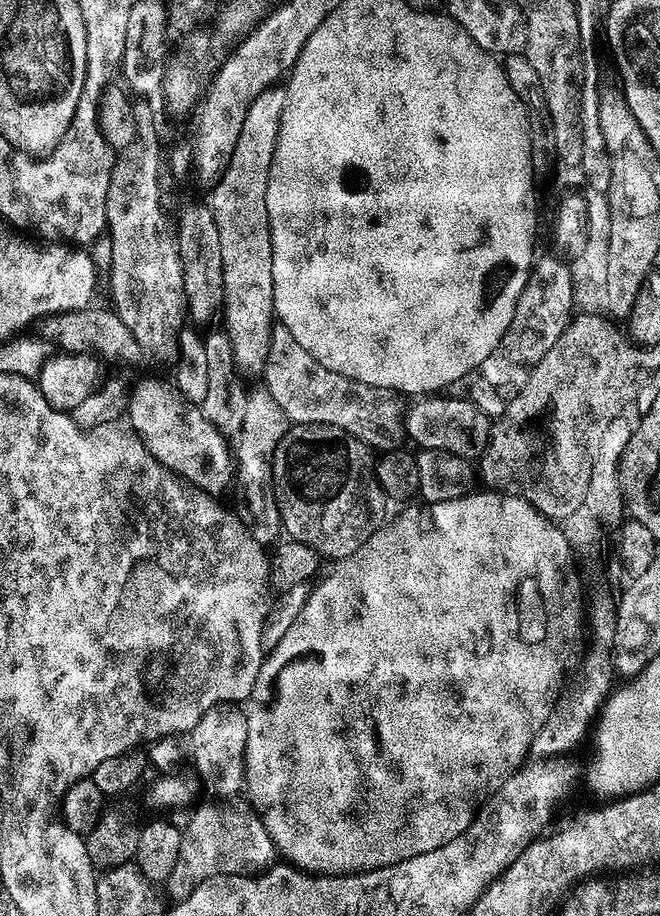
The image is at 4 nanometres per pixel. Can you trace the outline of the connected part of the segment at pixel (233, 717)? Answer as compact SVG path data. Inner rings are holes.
M220 704L217 708L208 708L200 716L200 721L192 728L192 758L196 762L196 772L204 783L204 788L212 796L241 795L244 788L244 750L246 748L246 724L241 711L228 704Z

